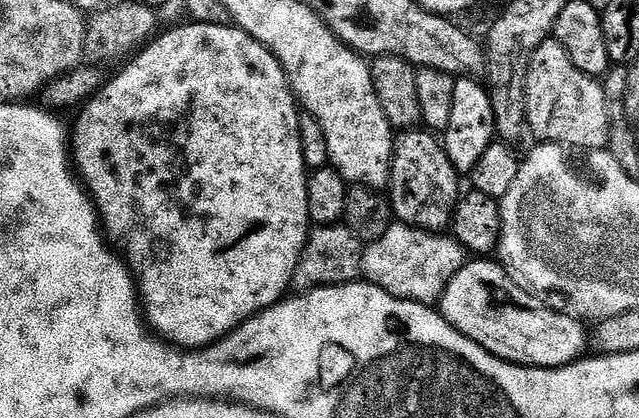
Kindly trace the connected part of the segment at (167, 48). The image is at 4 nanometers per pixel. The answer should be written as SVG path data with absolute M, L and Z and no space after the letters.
M187 22L184 23L184 25L184 28L175 28L172 32L165 33L164 36L162 36L162 34L156 35L142 51L132 56L129 62L124 63L122 67L116 71L120 72L117 73L108 84L106 81L106 83L100 87L99 91L96 92L86 104L78 109L77 115L79 115L79 117L76 118L75 128L73 124L73 131L69 136L69 148L73 153L74 167L77 169L78 175L81 177L82 183L85 185L88 193L95 189L95 182L97 182L97 180L103 180L103 172L121 172L121 174L123 174L123 172L129 172L129 174L133 174L133 170L135 170L135 174L145 176L145 186L149 186L149 180L157 180L157 182L159 182L159 178L153 178L153 176L157 176L159 172L165 172L165 178L167 178L167 182L169 182L169 184L165 186L165 188L169 188L169 194L167 194L167 196L169 196L169 204L173 206L171 210L175 210L175 216L177 216L177 218L173 218L173 220L179 220L179 230L181 230L181 234L185 234L183 240L181 240L181 246L183 246L183 250L185 250L185 254L187 254L187 256L185 256L185 266L181 266L181 268L175 266L175 272L173 272L173 268L165 268L165 270L155 270L155 268L153 268L153 270L151 270L151 278L147 278L147 274L140 274L137 278L137 292L141 297L141 308L145 313L146 323L150 325L162 339L176 348L198 350L200 348L206 348L209 344L217 343L218 340L223 339L228 332L232 332L232 330L239 327L239 325L244 324L246 320L251 319L252 316L258 316L260 312L264 312L265 309L272 308L274 304L278 304L280 300L284 299L286 292L283 291L285 291L286 288L290 289L292 287L291 279L297 270L297 262L301 258L301 250L305 246L309 231L309 221L307 218L307 178L309 172L303 162L301 138L299 137L299 118L301 112L297 107L295 93L292 92L291 85L287 83L287 76L283 72L283 67L279 64L279 59L277 59L264 44L254 40L248 32L242 32L241 29L232 26L230 23L225 23L221 26L209 26L208 24L193 24Z

